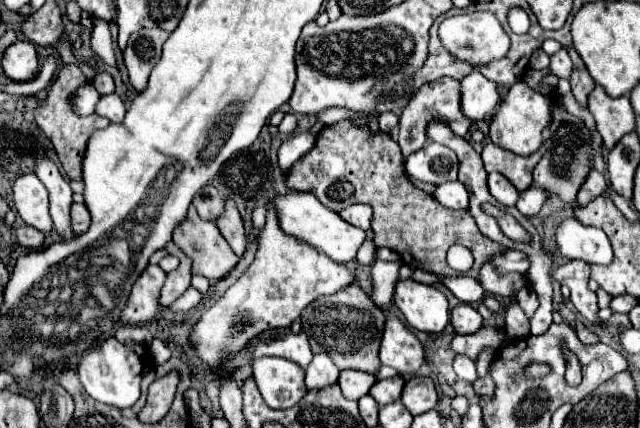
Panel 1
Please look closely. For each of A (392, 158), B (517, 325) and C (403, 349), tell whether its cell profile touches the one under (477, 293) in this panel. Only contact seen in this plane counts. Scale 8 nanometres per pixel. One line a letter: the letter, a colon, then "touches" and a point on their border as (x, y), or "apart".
A: touches (472, 277)
B: apart
C: apart

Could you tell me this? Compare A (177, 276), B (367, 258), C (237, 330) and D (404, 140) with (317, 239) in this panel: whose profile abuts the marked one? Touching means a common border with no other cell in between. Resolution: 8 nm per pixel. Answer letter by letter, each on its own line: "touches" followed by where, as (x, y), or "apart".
A: apart
B: touches (360, 247)
C: touches (301, 240)
D: apart

